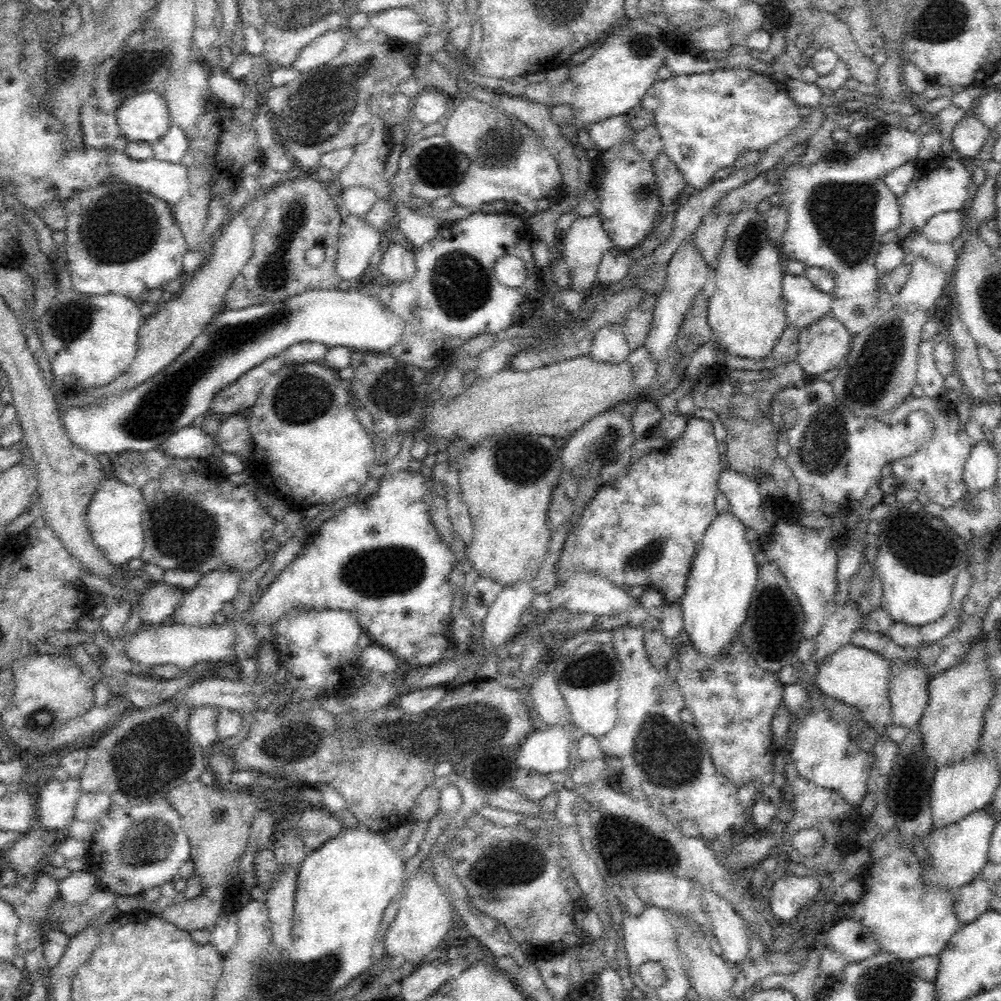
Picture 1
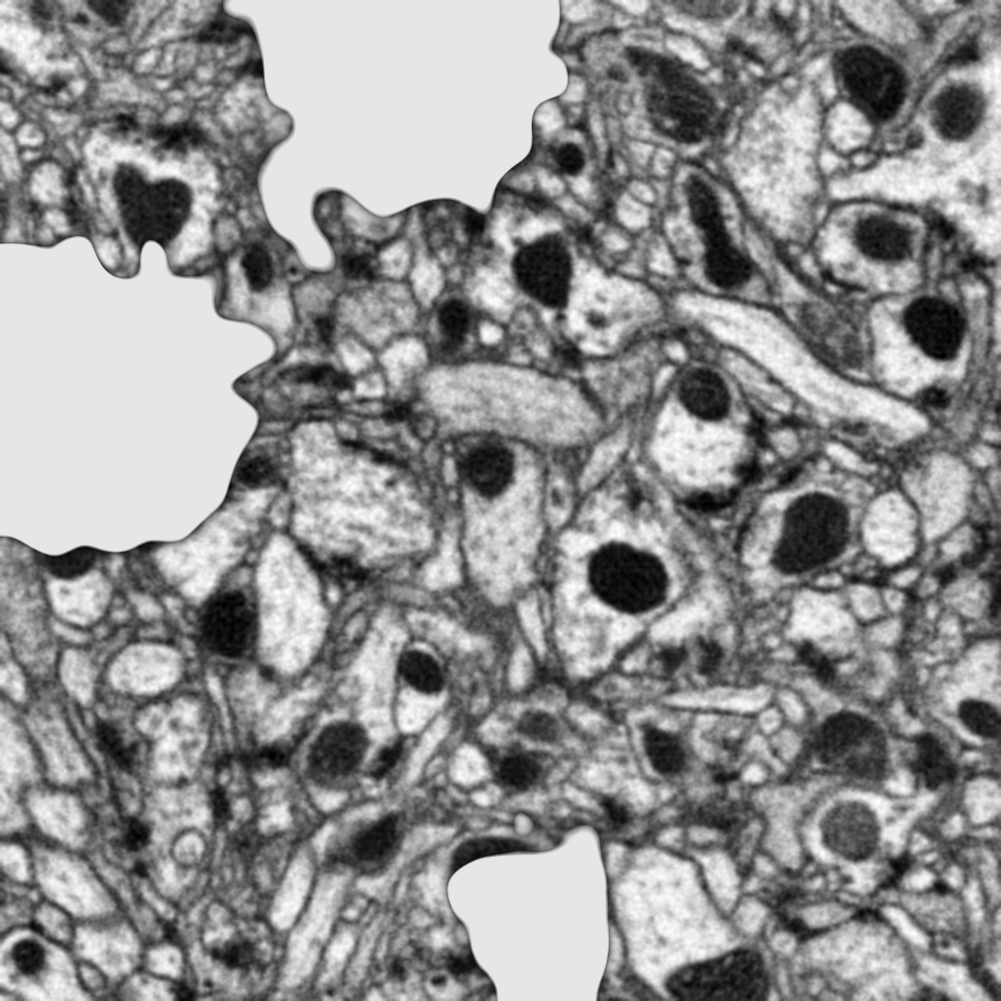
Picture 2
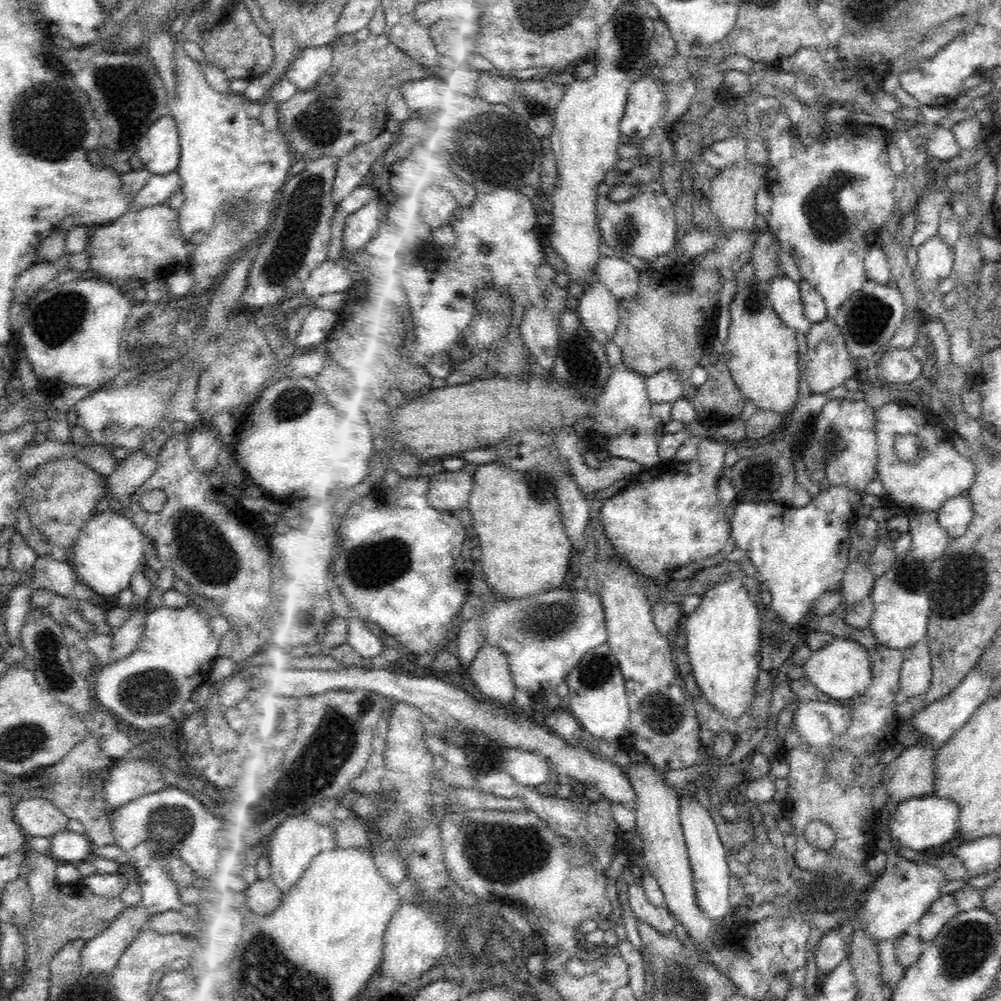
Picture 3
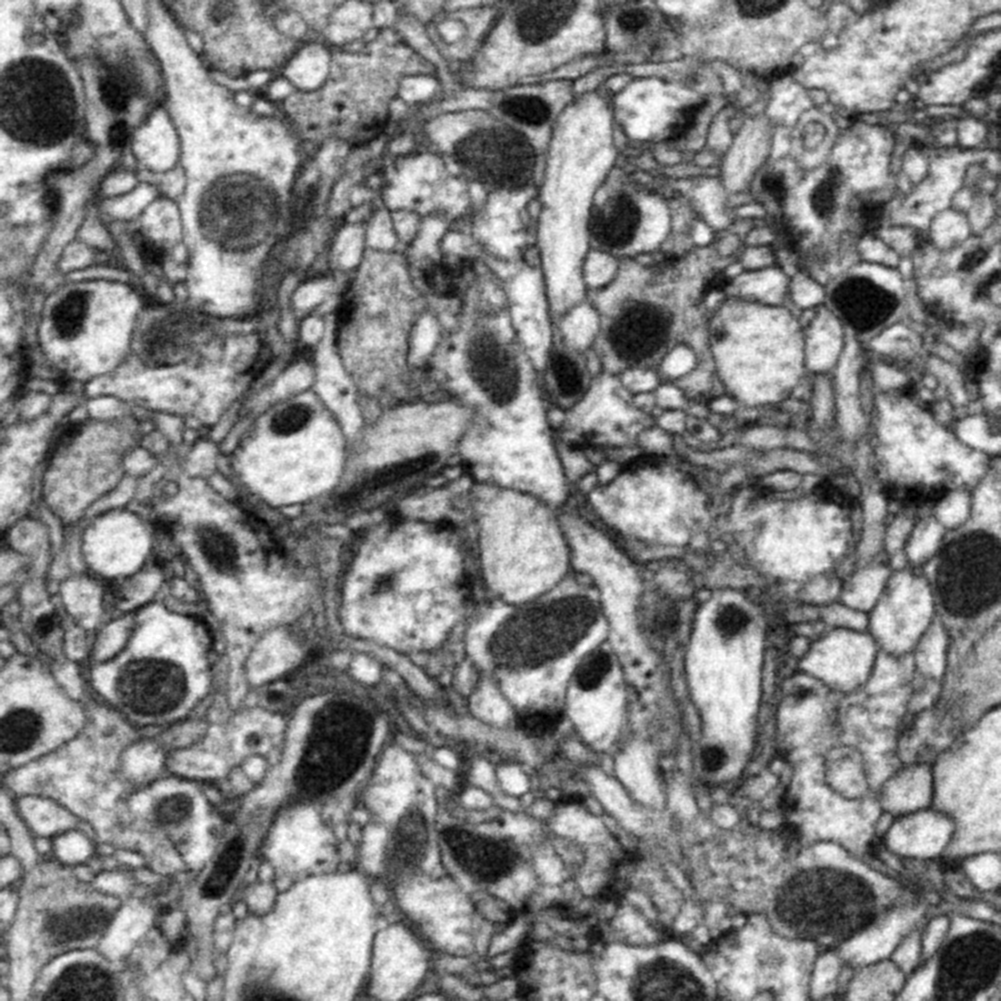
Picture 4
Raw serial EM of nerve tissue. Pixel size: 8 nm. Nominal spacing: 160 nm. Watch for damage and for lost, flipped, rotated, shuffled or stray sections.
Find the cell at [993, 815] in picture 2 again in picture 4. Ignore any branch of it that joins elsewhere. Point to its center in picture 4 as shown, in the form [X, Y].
[46, 818]

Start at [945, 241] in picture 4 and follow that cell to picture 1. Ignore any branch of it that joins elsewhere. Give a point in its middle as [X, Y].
[926, 282]

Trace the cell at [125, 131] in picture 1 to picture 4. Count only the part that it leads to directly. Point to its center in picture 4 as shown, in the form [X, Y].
[157, 146]

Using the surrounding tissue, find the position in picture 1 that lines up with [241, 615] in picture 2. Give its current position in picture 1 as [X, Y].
[763, 620]

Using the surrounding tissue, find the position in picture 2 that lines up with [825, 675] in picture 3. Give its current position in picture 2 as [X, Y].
[167, 668]

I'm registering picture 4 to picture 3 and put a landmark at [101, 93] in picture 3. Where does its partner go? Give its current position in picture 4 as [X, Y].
[90, 76]

